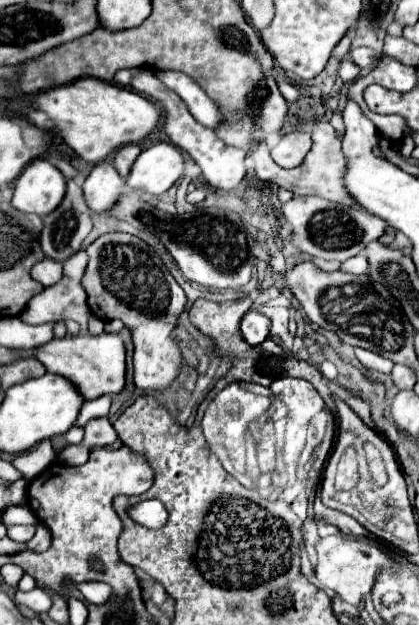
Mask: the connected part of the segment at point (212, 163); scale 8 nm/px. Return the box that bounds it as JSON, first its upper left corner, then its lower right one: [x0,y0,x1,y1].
[130,69,246,191]

